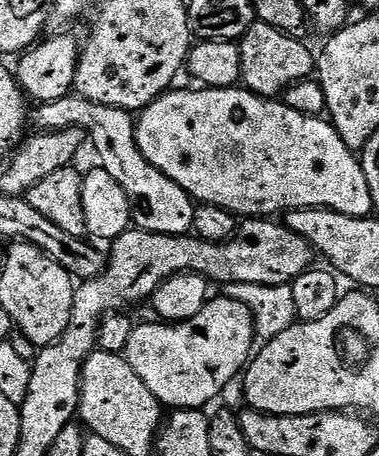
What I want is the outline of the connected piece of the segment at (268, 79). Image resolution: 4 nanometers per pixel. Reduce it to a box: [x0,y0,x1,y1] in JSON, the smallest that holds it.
[239,20,316,98]

